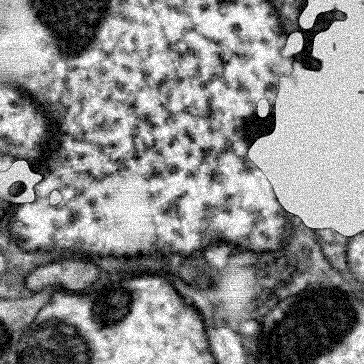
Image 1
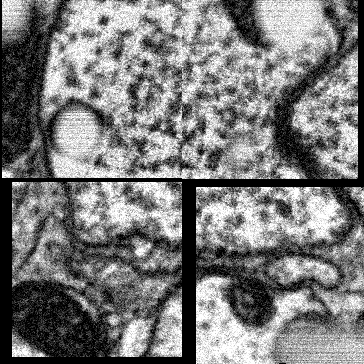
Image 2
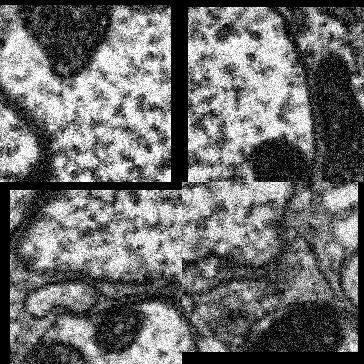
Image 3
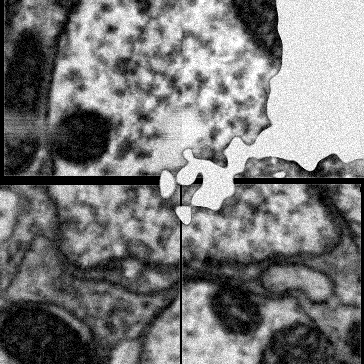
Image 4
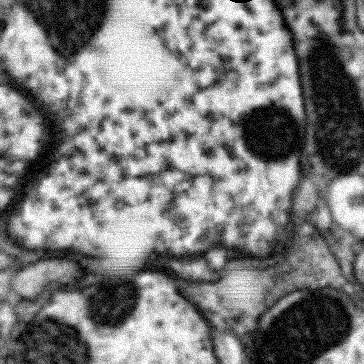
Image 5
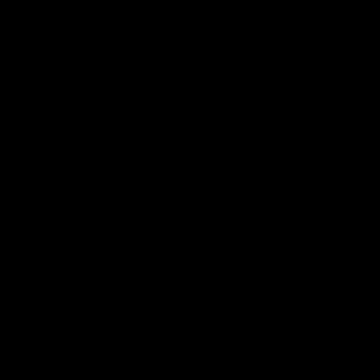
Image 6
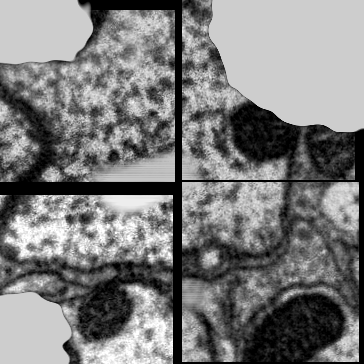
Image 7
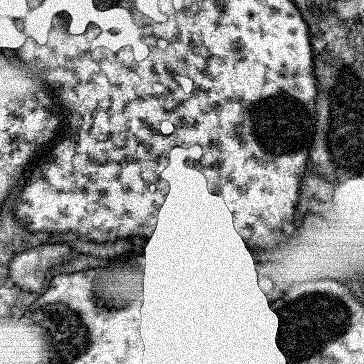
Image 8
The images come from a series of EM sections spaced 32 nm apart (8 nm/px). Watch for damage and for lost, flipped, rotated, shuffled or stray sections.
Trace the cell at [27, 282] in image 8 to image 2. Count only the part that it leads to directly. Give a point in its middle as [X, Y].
[289, 270]

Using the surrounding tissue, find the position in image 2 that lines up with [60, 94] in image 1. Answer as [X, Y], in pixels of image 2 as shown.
[273, 82]

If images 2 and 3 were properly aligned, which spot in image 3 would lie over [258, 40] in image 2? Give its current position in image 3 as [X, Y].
[71, 72]

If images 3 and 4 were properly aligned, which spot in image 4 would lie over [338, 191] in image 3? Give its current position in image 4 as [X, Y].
[4, 189]

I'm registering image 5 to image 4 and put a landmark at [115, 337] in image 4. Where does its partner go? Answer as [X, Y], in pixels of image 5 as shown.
[235, 326]

